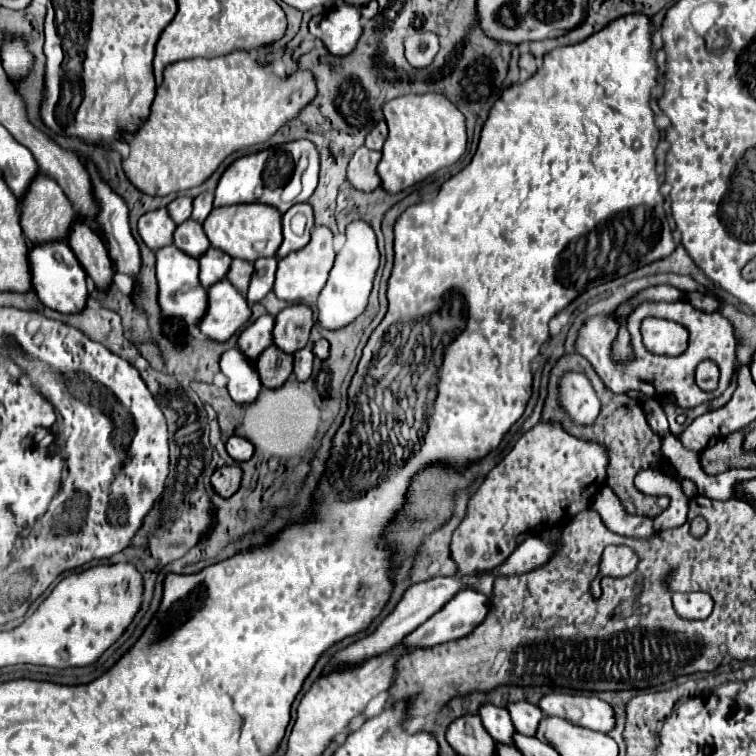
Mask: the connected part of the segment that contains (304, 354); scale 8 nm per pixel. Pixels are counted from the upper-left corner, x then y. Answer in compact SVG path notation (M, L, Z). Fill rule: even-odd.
M308 346L294 354L294 374L296 374L296 378L300 382L310 378L312 366L314 366L314 354L312 354L312 350Z

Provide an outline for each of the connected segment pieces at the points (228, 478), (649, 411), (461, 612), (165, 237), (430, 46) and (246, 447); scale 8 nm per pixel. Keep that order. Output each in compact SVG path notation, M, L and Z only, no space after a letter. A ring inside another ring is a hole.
M222 466L212 474L212 488L220 496L228 498L240 488L240 480L242 480L242 470L238 466Z
M646 398L644 412L646 412L646 420L648 420L650 428L656 434L660 434L660 438L666 438L670 434L670 430L668 430L668 420L666 420L666 412L664 412L662 404L656 398Z
M462 590L462 594L456 594L444 610L428 618L418 630L408 634L404 642L412 648L430 648L440 642L456 640L474 630L482 618L486 618L490 610L490 602L484 594L476 590Z
M166 208L146 212L138 220L138 234L144 240L144 244L154 252L174 244L174 230L176 230L176 224L168 216Z
M416 30L412 36L404 38L404 48L412 66L428 66L438 52L438 36L428 30Z
M230 436L230 438L226 440L226 450L228 450L228 454L230 454L234 460L240 460L240 462L250 460L252 454L254 454L252 442L246 440L246 438L240 438L240 436Z

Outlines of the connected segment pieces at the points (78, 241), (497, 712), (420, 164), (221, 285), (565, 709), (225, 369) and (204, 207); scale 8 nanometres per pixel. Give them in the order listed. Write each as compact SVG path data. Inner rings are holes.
M78 222L68 236L68 244L80 260L86 274L92 278L98 290L110 290L114 278L114 264L110 260L108 248L98 234L94 234L88 224Z
M484 706L484 710L480 710L480 718L484 728L488 730L488 734L492 738L496 738L496 742L502 744L514 744L514 726L510 720L510 714L506 708L498 708L498 706Z
M438 92L406 94L390 100L386 106L388 140L382 150L378 174L388 192L400 192L424 180L436 170L454 164L466 150L466 118L456 104Z
M216 282L208 288L208 314L200 322L200 330L212 340L224 342L240 330L250 318L246 298L228 282Z
M554 692L544 695L538 704L548 716L560 716L572 724L610 732L616 724L614 708L594 693Z
M238 348L226 350L222 354L220 370L228 378L228 392L234 402L252 404L258 398L262 382L256 374L256 366Z
M202 192L194 198L194 210L192 210L192 220L196 222L204 222L206 216L212 212L212 200L214 200L214 194L210 192Z

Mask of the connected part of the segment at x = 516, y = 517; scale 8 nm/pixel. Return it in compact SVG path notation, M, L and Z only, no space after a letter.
M542 422L524 432L502 462L488 472L468 502L468 514L452 536L452 558L458 564L458 572L476 574L476 570L490 570L504 562L528 536L544 534L554 526L566 526L578 512L590 506L592 494L606 484L608 462L608 448L568 434L560 422Z

